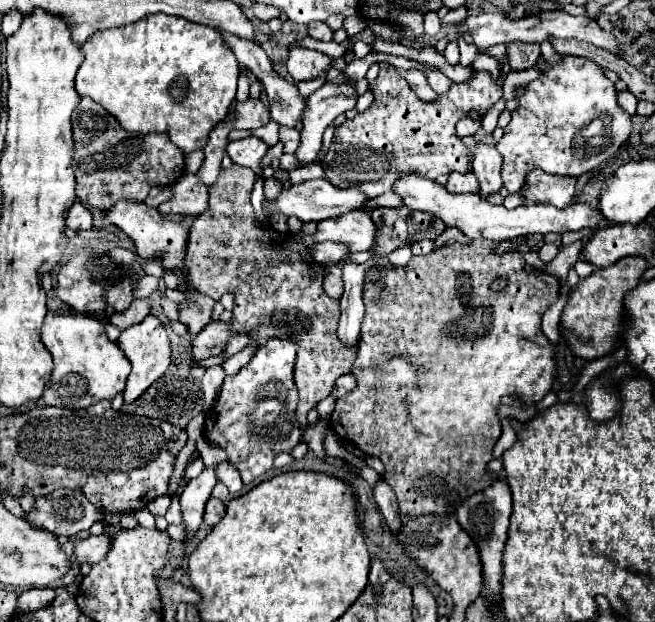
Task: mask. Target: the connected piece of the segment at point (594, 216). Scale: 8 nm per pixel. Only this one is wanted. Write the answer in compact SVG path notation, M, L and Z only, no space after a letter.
M404 175L398 183L394 193L402 195L404 205L418 209L418 211L428 211L432 215L436 215L438 219L444 221L446 227L456 227L462 235L466 235L468 239L490 239L490 241L506 241L506 239L514 239L520 235L530 235L530 233L566 233L566 231L580 231L584 227L592 227L598 229L604 221L604 217L600 217L596 207L584 205L584 203L572 203L566 209L552 209L550 205L520 205L512 211L508 211L504 205L490 205L488 201L484 201L478 195L452 195L446 191L446 187L424 179L420 175Z

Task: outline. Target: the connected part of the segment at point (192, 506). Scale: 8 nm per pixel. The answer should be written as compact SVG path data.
M204 469L194 481L190 481L184 491L180 493L180 505L182 505L182 525L186 527L186 535L182 543L188 543L196 537L196 531L202 523L204 505L210 499L212 487L216 485L216 473L214 469Z

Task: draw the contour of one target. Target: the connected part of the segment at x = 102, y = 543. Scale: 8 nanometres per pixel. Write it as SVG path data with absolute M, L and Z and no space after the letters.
M90 535L84 541L74 541L74 555L76 555L76 563L78 565L86 565L92 561L100 561L100 557L104 557L104 553L108 551L108 537L104 535Z

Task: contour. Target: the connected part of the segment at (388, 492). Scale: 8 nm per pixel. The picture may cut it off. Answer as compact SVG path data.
M376 481L372 491L374 491L374 501L376 501L382 517L386 519L388 527L392 531L398 531L398 527L400 527L400 513L398 513L398 503L396 503L396 495L394 495L392 487L386 481Z

